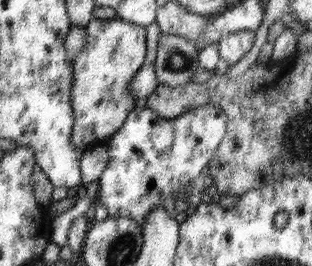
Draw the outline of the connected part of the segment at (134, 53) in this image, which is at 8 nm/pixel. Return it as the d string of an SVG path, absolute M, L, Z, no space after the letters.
M120 16L109 20L93 19L85 25L87 42L82 52L72 59L72 107L76 124L72 129L72 144L84 149L104 144L121 129L128 114L136 107L136 97L127 88L144 63L146 31Z

